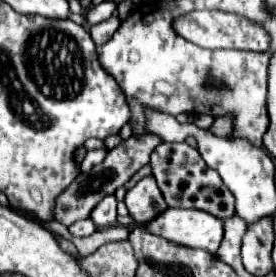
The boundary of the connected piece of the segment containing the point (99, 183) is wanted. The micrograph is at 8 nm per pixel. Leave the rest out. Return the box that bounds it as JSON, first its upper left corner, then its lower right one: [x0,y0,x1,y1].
[53,135,161,227]

